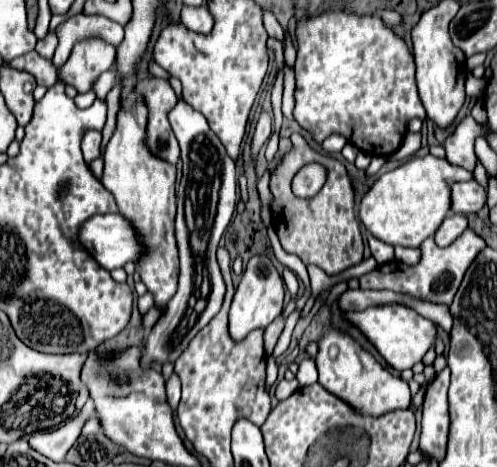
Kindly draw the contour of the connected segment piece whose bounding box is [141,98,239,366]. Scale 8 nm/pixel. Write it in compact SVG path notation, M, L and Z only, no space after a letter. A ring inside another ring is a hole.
M179 98L169 112L169 122L179 140L183 162L183 176L177 188L177 244L181 274L177 294L171 298L165 314L145 340L143 366L151 366L151 360L157 360L159 364L175 362L187 348L189 340L219 312L225 296L225 282L215 252L239 202L235 162L211 132L205 116Z

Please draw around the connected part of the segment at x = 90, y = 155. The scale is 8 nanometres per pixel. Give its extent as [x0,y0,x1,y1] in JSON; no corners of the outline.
[81,130,101,164]

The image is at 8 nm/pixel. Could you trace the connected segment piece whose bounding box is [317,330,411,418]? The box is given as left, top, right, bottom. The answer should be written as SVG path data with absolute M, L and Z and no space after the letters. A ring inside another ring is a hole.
M331 330L321 338L319 352L317 352L317 368L319 368L319 384L327 392L331 392L337 398L341 398L343 402L351 404L351 408L355 408L359 414L377 418L391 410L409 408L411 394L409 394L407 382L393 376L391 372L387 372L369 352L365 352L353 338L349 338L347 334L343 334L339 330ZM331 346L339 348L339 356L333 362L329 358Z

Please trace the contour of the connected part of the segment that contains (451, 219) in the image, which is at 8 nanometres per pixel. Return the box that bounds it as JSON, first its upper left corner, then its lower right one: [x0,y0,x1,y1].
[435,214,467,248]

